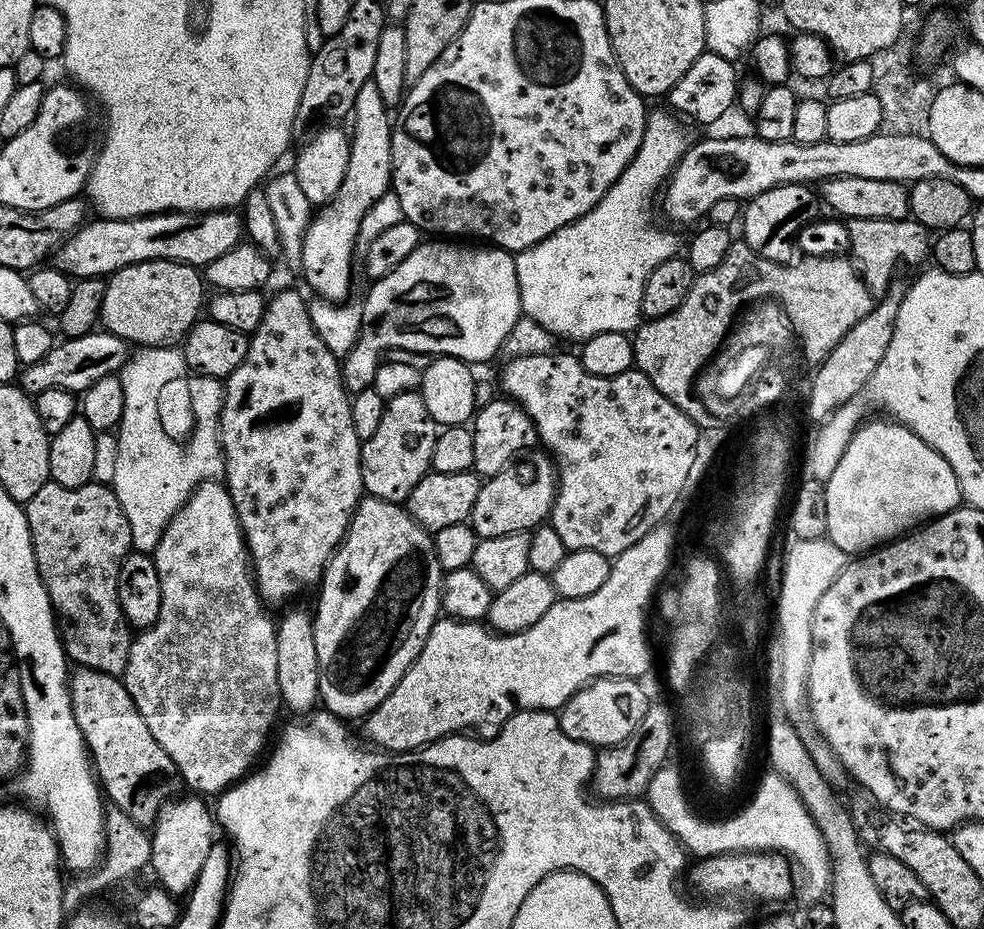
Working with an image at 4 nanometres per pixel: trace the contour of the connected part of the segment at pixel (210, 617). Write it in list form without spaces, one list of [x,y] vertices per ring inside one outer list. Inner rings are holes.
[[[219,479],[204,480],[188,499],[181,503],[180,509],[170,518],[164,528],[162,538],[154,549],[154,559],[158,566],[158,582],[162,582],[162,610],[158,610],[158,622],[152,628],[145,628],[133,639],[130,646],[130,658],[126,662],[123,674],[124,685],[134,698],[134,706],[138,706],[138,714],[146,718],[146,726],[150,726],[150,734],[158,738],[158,746],[170,754],[174,766],[180,771],[183,783],[189,784],[196,794],[219,794],[225,788],[231,788],[238,780],[249,775],[256,755],[264,748],[268,735],[272,732],[272,723],[276,720],[276,711],[281,711],[282,701],[278,690],[278,642],[276,641],[276,625],[273,617],[268,617],[269,609],[260,598],[256,589],[256,581],[252,575],[252,565],[248,558],[248,548],[244,544],[244,535],[238,522],[238,514],[234,510],[234,502],[230,498],[227,487]]]

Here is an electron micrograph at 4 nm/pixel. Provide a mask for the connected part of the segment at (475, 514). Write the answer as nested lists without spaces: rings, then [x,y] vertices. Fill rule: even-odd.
[[[529,451],[507,464],[498,474],[487,477],[478,490],[478,498],[474,501],[474,508],[470,510],[467,523],[471,524],[479,539],[498,538],[498,534],[514,534],[515,532],[531,533],[533,528],[545,523],[552,515],[552,503],[556,497],[558,473],[555,463],[547,451]]]

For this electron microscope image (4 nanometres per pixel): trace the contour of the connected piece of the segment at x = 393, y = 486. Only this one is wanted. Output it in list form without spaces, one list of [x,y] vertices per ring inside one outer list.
[[[419,391],[388,398],[378,430],[360,445],[364,492],[391,504],[403,505],[410,490],[414,490],[431,469],[437,431],[438,425],[430,418],[430,410],[426,410],[426,402],[422,402]]]

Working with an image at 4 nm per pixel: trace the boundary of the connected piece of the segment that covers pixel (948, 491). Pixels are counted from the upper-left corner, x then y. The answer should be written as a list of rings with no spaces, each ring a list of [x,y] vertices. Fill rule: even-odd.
[[[891,419],[872,420],[861,423],[846,446],[834,474],[824,484],[826,494],[827,539],[847,554],[863,554],[879,548],[881,544],[895,540],[923,525],[925,522],[953,512],[961,507],[962,497],[958,478],[950,470],[950,462],[942,458],[922,438],[912,433],[910,428]]]

